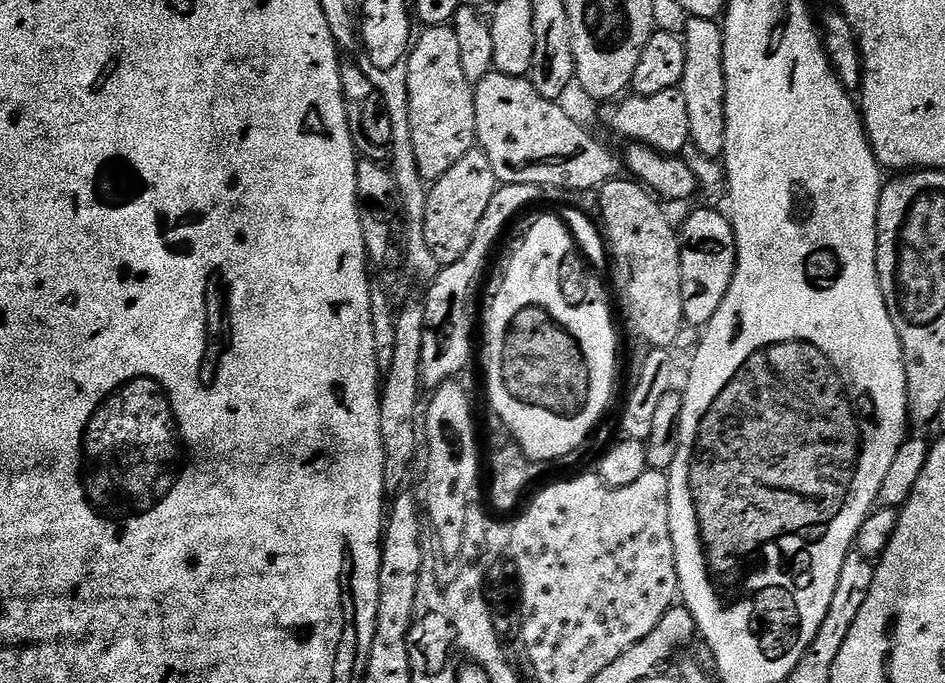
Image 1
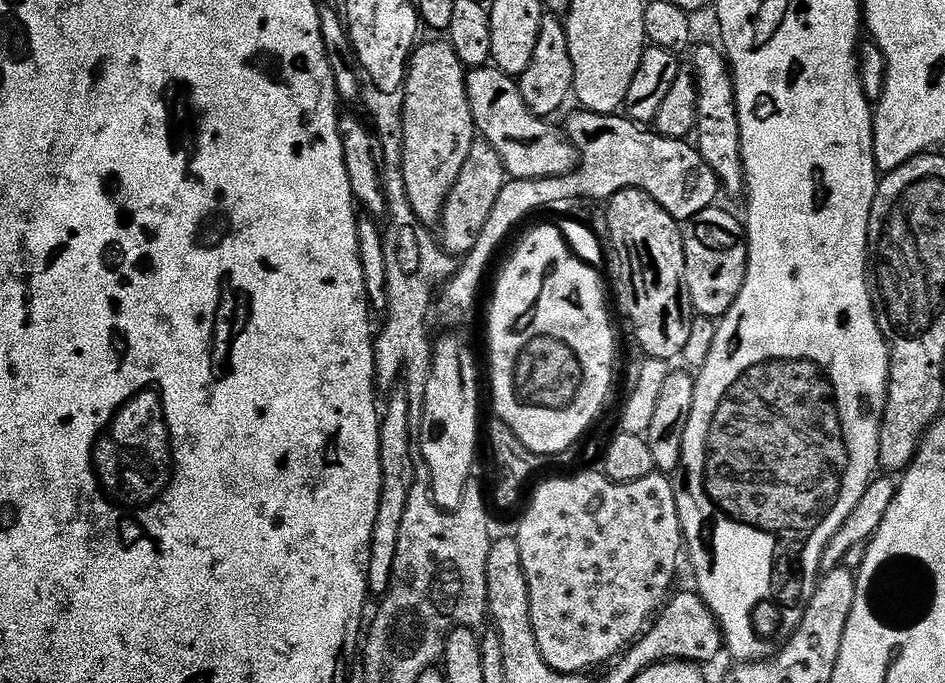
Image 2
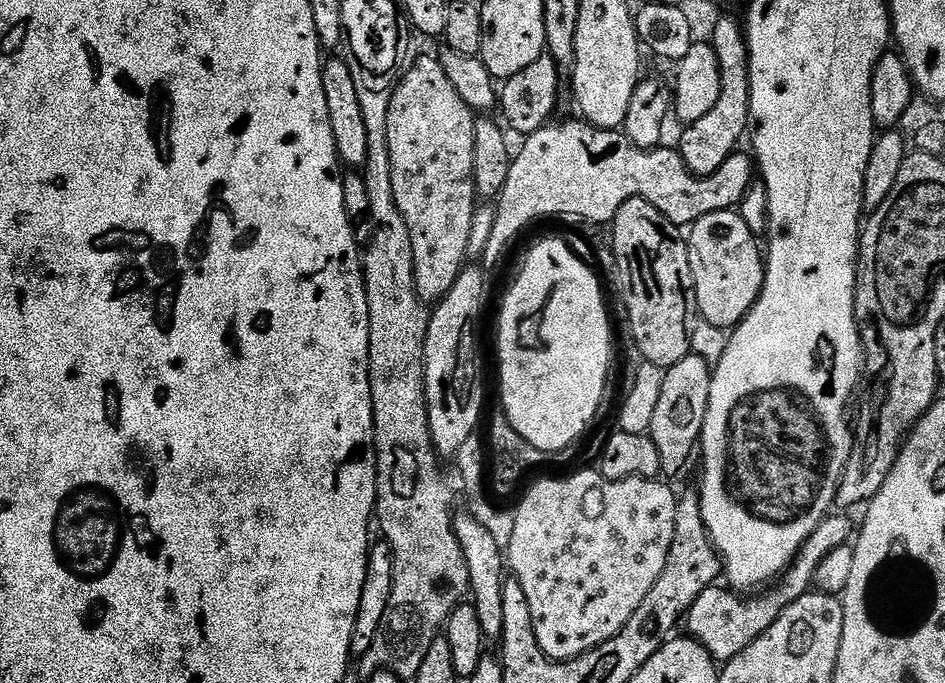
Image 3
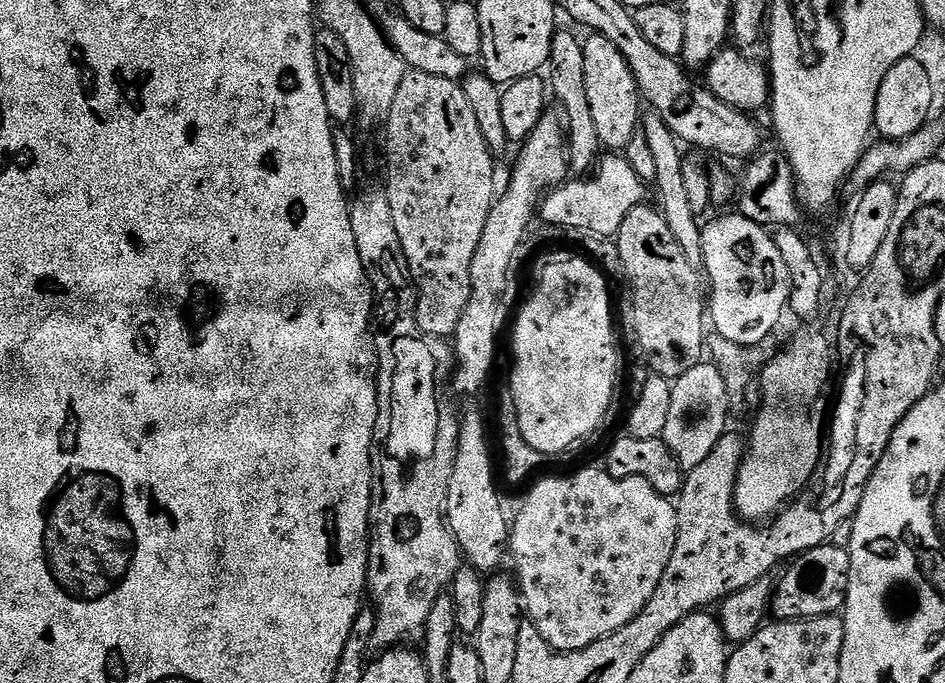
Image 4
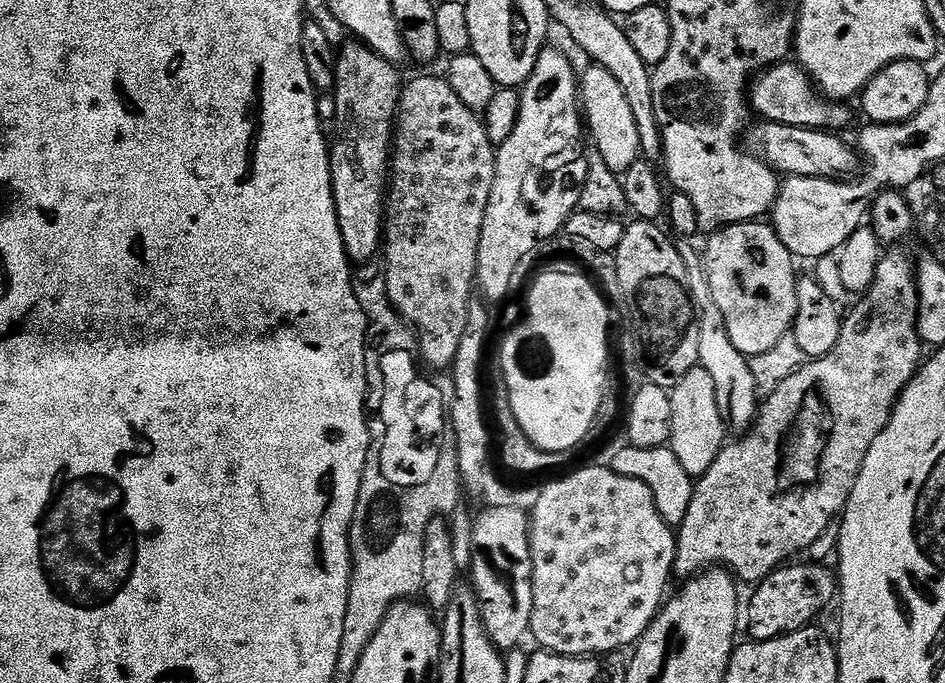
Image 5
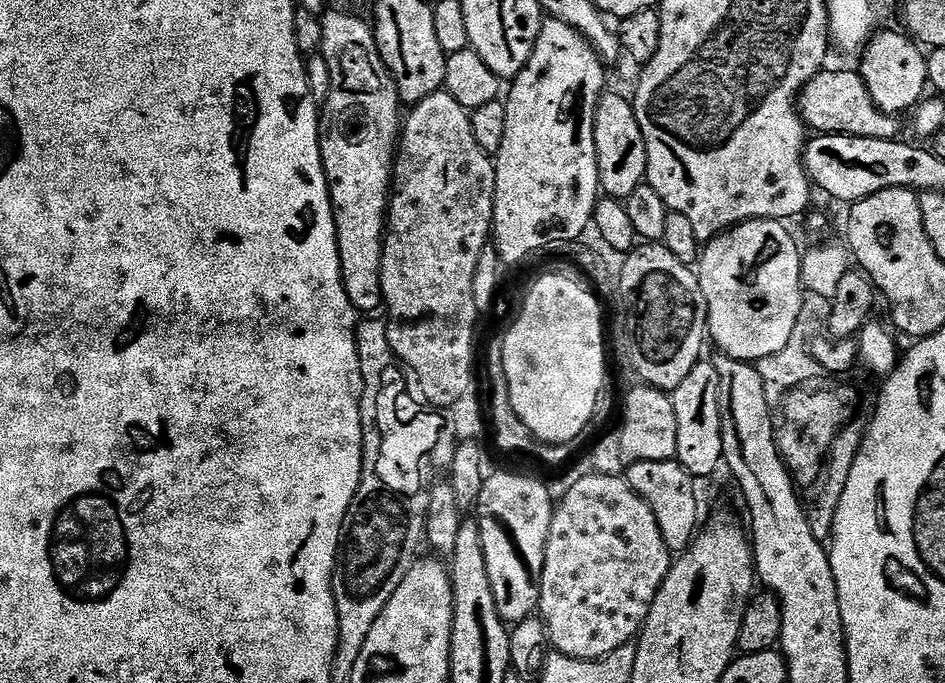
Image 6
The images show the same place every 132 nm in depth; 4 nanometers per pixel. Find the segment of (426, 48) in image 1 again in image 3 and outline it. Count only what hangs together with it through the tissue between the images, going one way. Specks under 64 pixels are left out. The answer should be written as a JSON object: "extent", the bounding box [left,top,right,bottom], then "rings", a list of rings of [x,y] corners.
{"extent":[387,55,476,302],"rings":[[[417,55],[393,91],[387,121],[394,202],[406,218],[414,254],[416,293],[421,301],[439,302],[466,267],[472,227],[476,224],[474,126],[472,108],[462,102],[435,55]]]}

